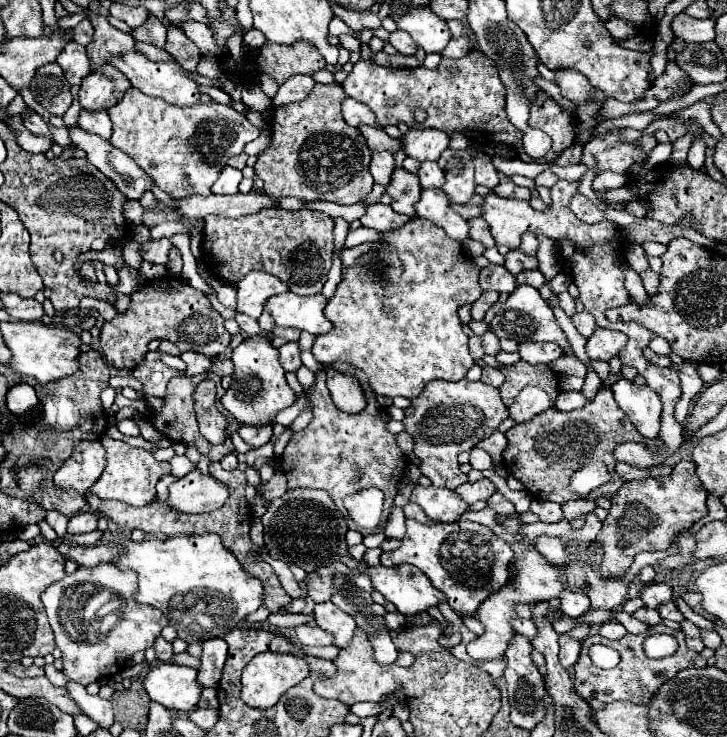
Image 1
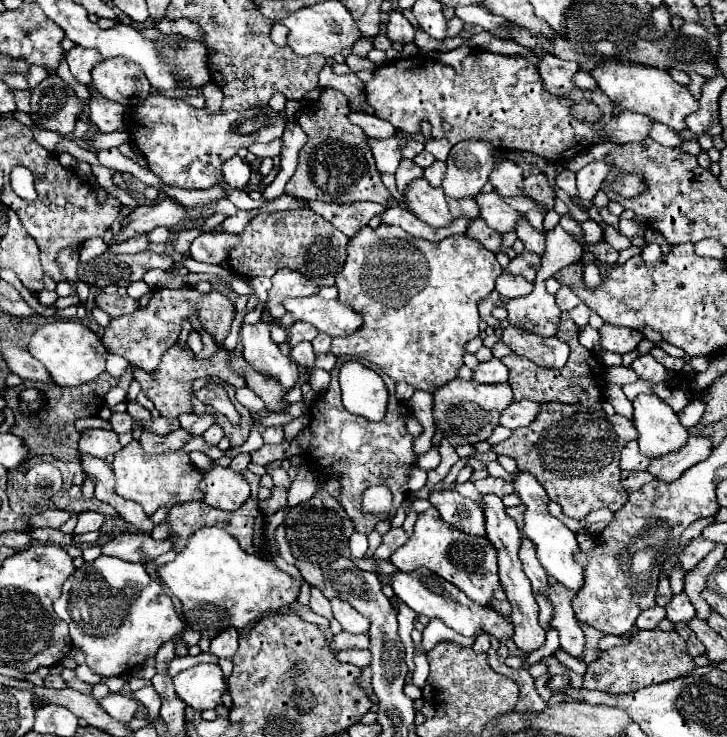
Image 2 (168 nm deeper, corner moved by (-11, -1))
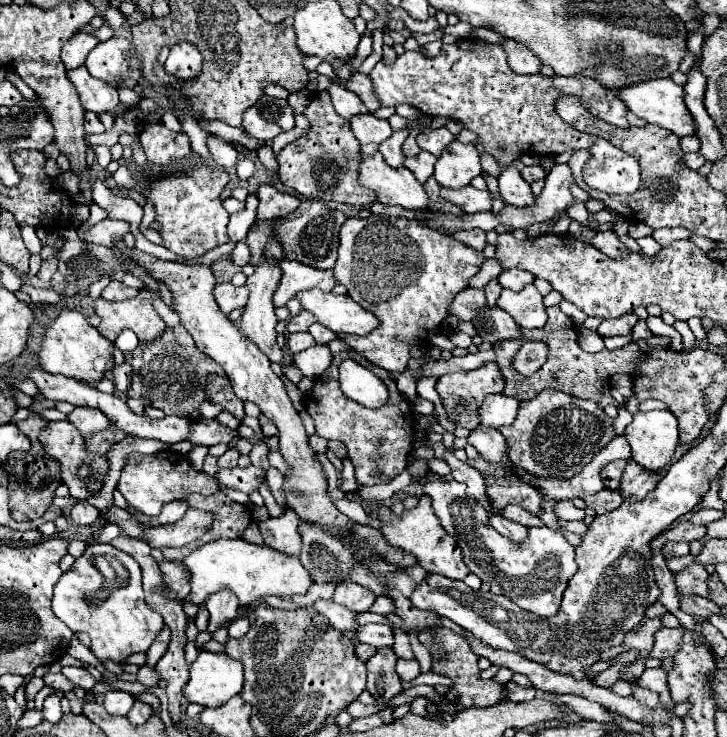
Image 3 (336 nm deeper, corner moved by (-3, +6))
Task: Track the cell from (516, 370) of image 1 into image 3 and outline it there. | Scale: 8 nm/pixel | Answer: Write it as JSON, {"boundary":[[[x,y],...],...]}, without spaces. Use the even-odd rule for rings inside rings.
{"boundary":[[[548,307],[548,321],[544,327],[540,329],[520,329],[522,333],[522,341],[500,341],[494,345],[496,351],[496,363],[500,367],[500,373],[504,377],[504,391],[502,395],[506,397],[516,397],[518,401],[528,401],[532,397],[536,397],[540,391],[552,387],[552,389],[560,389],[568,395],[580,397],[580,399],[592,399],[596,405],[606,407],[606,405],[616,405],[622,407],[620,403],[614,401],[614,397],[610,395],[610,377],[614,377],[616,373],[628,373],[632,375],[632,369],[638,361],[638,357],[642,355],[642,349],[636,343],[628,343],[622,349],[614,349],[614,351],[600,351],[600,353],[586,353],[580,345],[578,345],[578,333],[576,333],[576,325],[558,309],[558,307]],[[542,339],[548,345],[548,359],[542,365],[542,369],[538,373],[534,373],[532,377],[524,377],[520,375],[514,367],[512,367],[512,357],[518,351],[518,347],[524,341],[536,341]]]}

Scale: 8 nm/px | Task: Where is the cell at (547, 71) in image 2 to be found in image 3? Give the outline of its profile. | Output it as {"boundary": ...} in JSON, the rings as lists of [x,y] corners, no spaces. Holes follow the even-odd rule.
{"boundary":[[[506,39],[506,43],[502,43],[502,47],[508,53],[508,65],[514,73],[532,75],[532,73],[540,71],[542,63],[538,61],[538,57],[526,45],[520,45],[512,39]]]}

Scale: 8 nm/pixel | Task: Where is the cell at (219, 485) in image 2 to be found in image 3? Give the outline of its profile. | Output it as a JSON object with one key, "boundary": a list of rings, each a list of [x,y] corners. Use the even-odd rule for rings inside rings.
{"boundary":[[[246,467],[246,469],[220,469],[218,471],[218,481],[230,489],[242,491],[242,493],[252,493],[256,489],[260,489],[262,481],[264,481],[264,471],[260,467]]]}

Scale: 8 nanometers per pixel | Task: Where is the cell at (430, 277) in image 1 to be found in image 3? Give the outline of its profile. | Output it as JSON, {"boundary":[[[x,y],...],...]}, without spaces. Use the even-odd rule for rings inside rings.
{"boundary":[[[370,215],[366,219],[352,217],[340,229],[340,247],[338,247],[338,261],[334,265],[336,281],[346,285],[348,295],[362,305],[364,309],[372,311],[380,319],[380,327],[374,329],[366,337],[346,335],[346,343],[360,355],[364,355],[370,363],[390,371],[402,373],[406,369],[406,361],[410,359],[410,345],[398,341],[416,341],[426,343],[432,335],[438,333],[438,325],[444,317],[448,317],[448,305],[452,303],[454,295],[468,287],[472,275],[478,273],[478,265],[482,265],[484,253],[460,245],[450,235],[442,235],[426,225],[420,225],[416,219],[404,217],[388,217],[388,215]]]}

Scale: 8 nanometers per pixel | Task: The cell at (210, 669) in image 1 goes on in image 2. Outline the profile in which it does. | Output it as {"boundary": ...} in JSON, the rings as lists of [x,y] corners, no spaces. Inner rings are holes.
{"boundary":[[[228,628],[220,636],[212,638],[212,642],[210,642],[210,654],[218,656],[218,658],[230,660],[236,654],[236,648],[238,648],[238,630],[236,628]]]}

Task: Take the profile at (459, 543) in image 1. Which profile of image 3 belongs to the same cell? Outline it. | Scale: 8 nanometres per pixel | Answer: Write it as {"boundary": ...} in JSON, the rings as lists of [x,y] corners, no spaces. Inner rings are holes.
{"boundary":[[[422,495],[418,507],[406,509],[402,515],[394,515],[390,511],[390,507],[382,505],[382,507],[378,507],[378,519],[382,523],[380,531],[388,539],[388,543],[414,553],[418,559],[418,565],[422,565],[428,573],[438,573],[448,579],[460,579],[460,581],[470,573],[462,561],[462,551],[460,551],[456,539],[452,535],[448,535],[442,529],[438,517],[434,517],[432,499],[428,495]]]}

